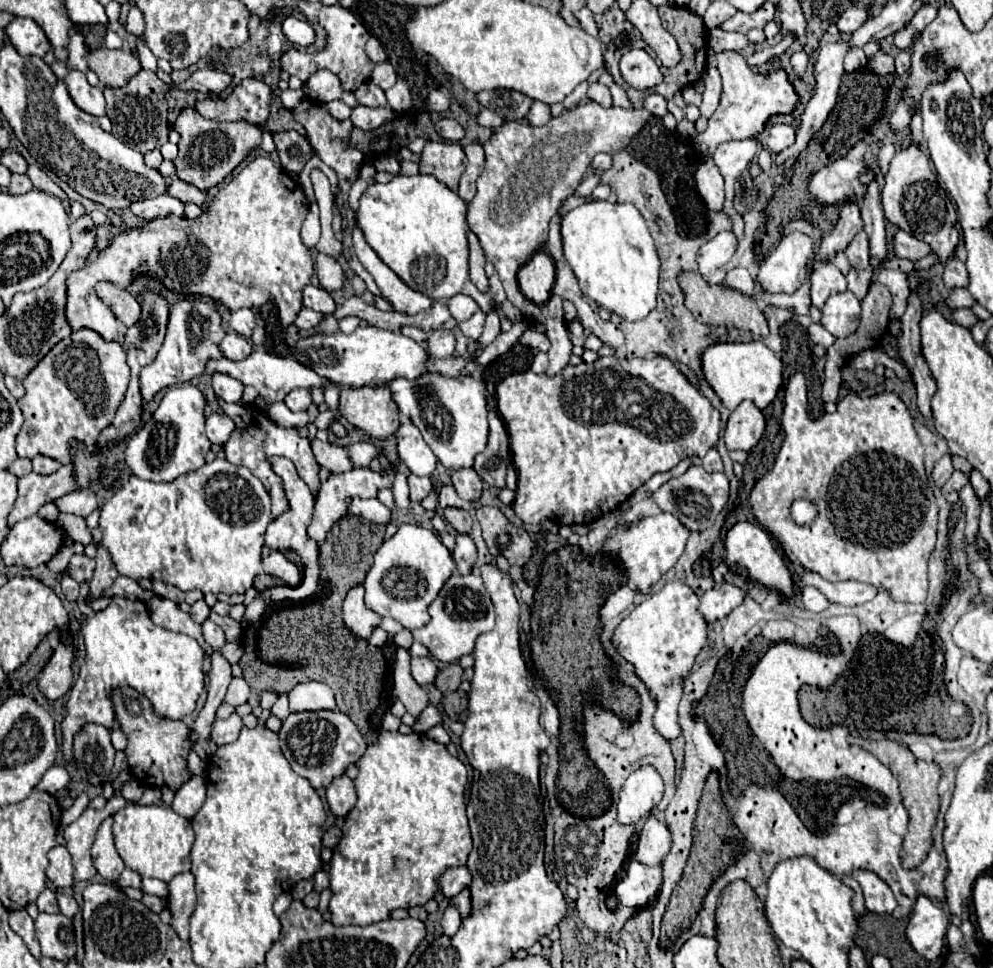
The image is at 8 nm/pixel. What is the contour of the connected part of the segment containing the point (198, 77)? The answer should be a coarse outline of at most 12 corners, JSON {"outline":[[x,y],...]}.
{"outline":[[193,72],[179,88],[217,94],[231,84],[227,72]]}

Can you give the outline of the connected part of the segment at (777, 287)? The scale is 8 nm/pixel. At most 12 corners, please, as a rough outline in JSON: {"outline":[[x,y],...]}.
{"outline":[[801,232],[783,236],[761,262],[767,292],[793,294],[813,256]]}

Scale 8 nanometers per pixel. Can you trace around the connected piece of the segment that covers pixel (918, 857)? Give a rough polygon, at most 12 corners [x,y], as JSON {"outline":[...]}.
{"outline":[[855,738],[897,778],[909,828],[901,864],[925,860],[941,768],[895,740]]}

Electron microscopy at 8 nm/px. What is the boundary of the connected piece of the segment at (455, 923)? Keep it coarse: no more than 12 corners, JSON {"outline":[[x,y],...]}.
{"outline":[[453,904],[445,908],[441,926],[447,936],[455,934],[461,916]]}

